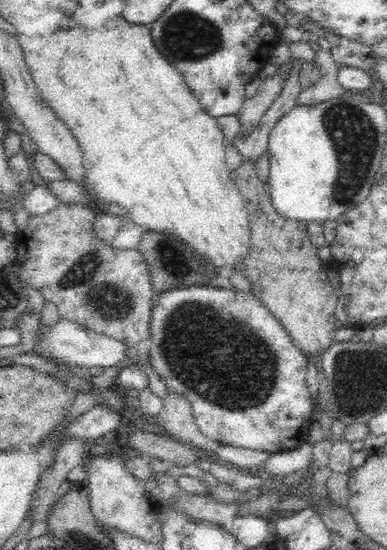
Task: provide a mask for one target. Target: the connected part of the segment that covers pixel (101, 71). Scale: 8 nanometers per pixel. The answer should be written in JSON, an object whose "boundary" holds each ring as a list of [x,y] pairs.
{"boundary":[[[118,16],[109,20],[98,30],[90,30],[76,25],[70,30],[60,31],[53,35],[29,37],[24,33],[18,33],[16,37],[39,93],[46,104],[56,113],[56,116],[71,129],[72,135],[78,142],[84,160],[86,184],[89,186],[89,192],[92,192],[98,201],[98,208],[122,206],[130,218],[130,224],[138,225],[144,232],[152,231],[172,235],[174,239],[180,239],[182,243],[186,243],[186,247],[190,247],[192,253],[200,254],[216,268],[224,268],[224,270],[244,268],[244,264],[240,264],[240,262],[243,262],[247,254],[250,253],[249,248],[252,246],[251,226],[249,225],[248,211],[246,211],[246,202],[232,181],[231,172],[225,164],[226,148],[223,134],[216,125],[216,119],[210,116],[200,106],[198,99],[192,95],[182,73],[174,65],[168,63],[158,51],[152,40],[149,26],[128,24],[124,21],[123,16]]]}

